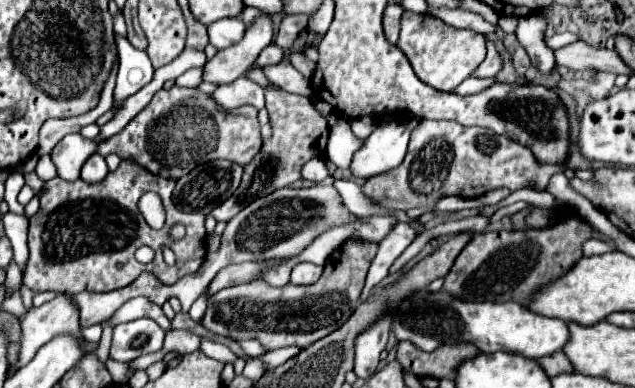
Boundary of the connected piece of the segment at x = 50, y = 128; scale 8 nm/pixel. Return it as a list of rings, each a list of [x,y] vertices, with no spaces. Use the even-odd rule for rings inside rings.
[[[114,62],[110,78],[104,82],[106,92],[102,92],[102,98],[98,102],[98,106],[94,110],[90,110],[84,116],[76,116],[76,118],[66,118],[66,120],[46,120],[42,130],[40,130],[40,144],[36,148],[38,156],[42,154],[50,154],[52,148],[70,132],[78,132],[80,128],[84,128],[86,124],[96,122],[106,110],[112,108],[114,102],[114,86],[116,86],[116,72],[118,72],[118,62]]]

